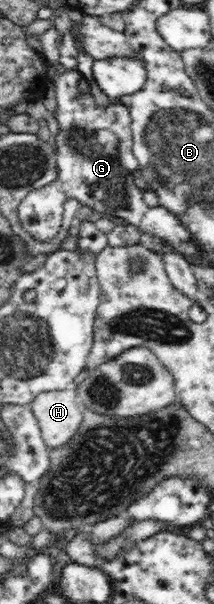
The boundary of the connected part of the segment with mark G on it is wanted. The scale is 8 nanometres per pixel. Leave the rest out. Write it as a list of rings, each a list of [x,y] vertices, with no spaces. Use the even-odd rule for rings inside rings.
[[[61,69],[51,81],[55,91],[53,118],[59,125],[59,134],[53,137],[51,144],[56,150],[60,177],[25,196],[18,209],[21,226],[40,241],[55,239],[62,225],[65,201],[76,199],[91,207],[97,216],[121,217],[139,227],[142,233],[157,235],[177,253],[192,254],[197,248],[189,242],[191,236],[173,212],[161,205],[149,207],[143,200],[143,190],[135,182],[138,160],[132,152],[134,136],[129,110],[116,102],[109,108],[100,107],[90,90],[92,80],[76,69]]]

